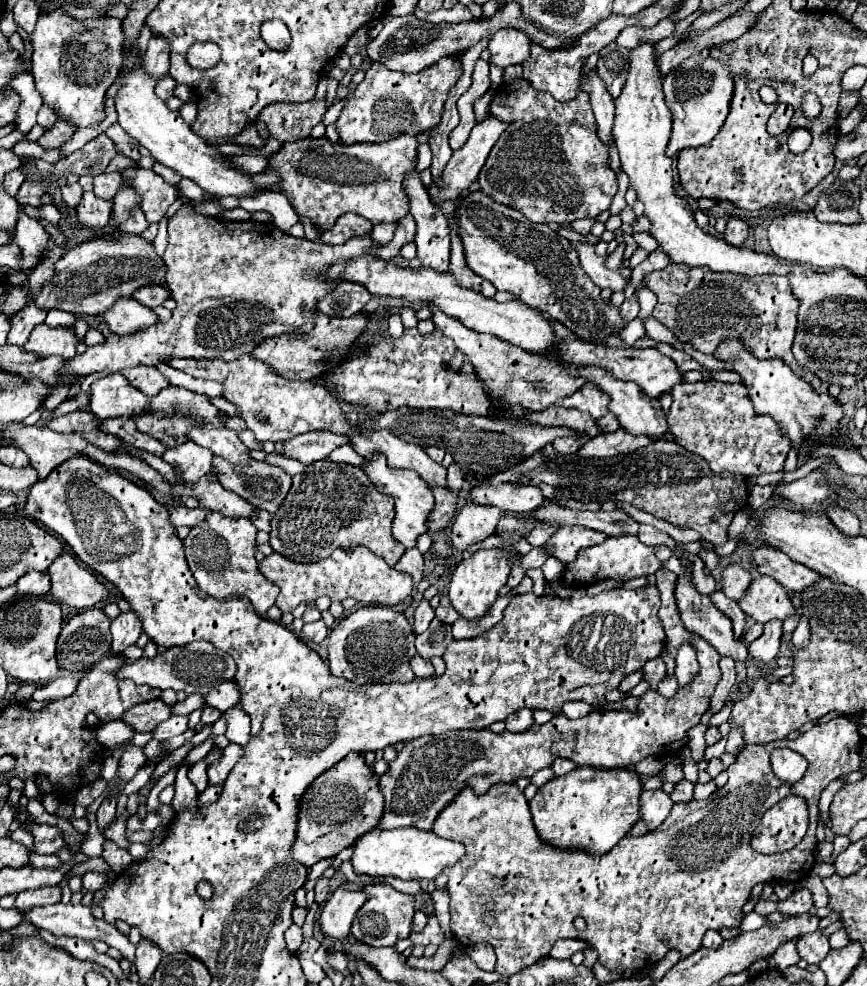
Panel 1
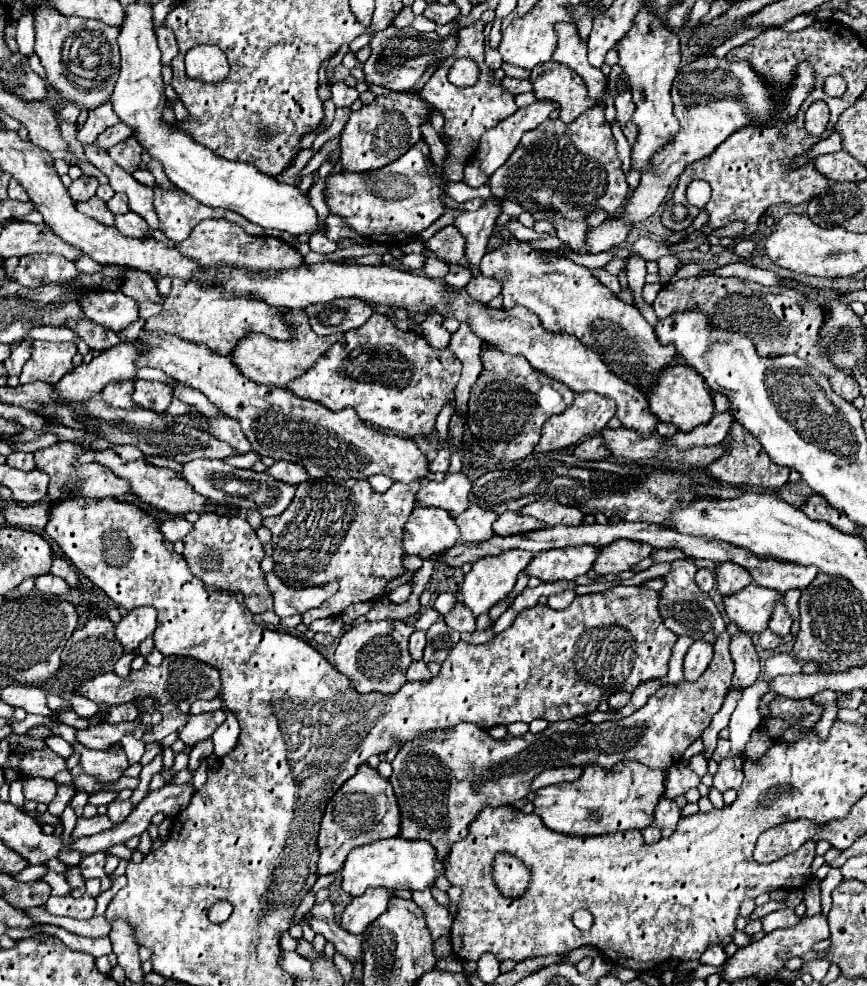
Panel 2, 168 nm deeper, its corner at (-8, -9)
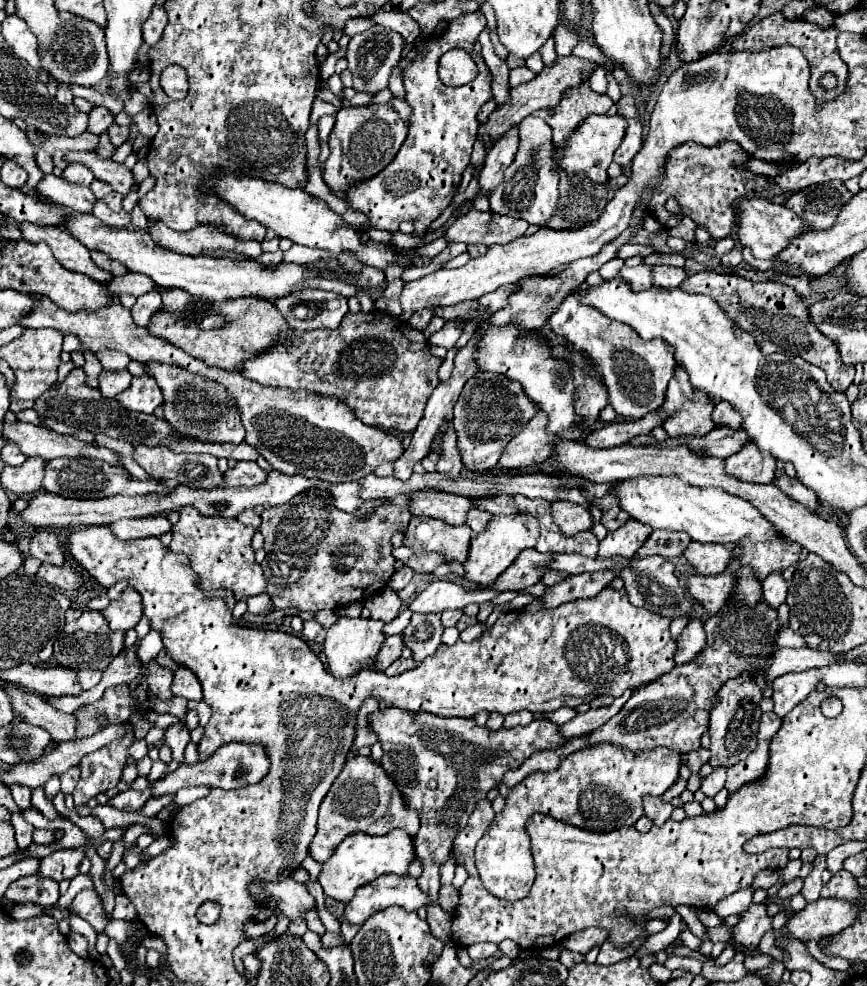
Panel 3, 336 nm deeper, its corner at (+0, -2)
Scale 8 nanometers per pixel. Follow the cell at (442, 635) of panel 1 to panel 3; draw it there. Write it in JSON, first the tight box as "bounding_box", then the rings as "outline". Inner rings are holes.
{"bounding_box":[402,613,442,663],"outline":[[[414,613],[410,619],[410,625],[404,629],[402,637],[404,637],[404,645],[412,651],[412,657],[416,663],[420,663],[424,657],[434,655],[438,645],[440,645],[440,637],[442,637],[442,623],[440,623],[440,615],[438,613]]]}

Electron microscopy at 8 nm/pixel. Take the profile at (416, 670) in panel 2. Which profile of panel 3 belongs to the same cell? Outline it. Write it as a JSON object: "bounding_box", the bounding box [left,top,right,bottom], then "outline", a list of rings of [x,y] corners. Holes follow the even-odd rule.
{"bounding_box":[384,659,416,677],"outline":[[[396,659],[388,669],[384,669],[384,673],[388,675],[388,677],[394,677],[394,675],[398,675],[398,673],[404,673],[404,671],[410,671],[412,667],[416,667],[416,663],[414,663],[414,659]]]}

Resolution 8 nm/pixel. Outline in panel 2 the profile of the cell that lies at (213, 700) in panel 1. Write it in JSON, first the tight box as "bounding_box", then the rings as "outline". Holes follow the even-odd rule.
{"bounding_box":[178,710,226,746],"outline":[[[214,710],[214,712],[204,712],[204,714],[188,714],[188,724],[178,732],[184,744],[194,746],[198,740],[210,738],[214,730],[226,720],[226,710]]]}

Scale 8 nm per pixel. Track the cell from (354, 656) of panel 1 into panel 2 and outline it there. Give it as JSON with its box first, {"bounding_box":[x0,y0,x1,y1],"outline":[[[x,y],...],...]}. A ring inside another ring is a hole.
{"bounding_box":[336,620,412,692],"outline":[[[380,620],[380,622],[362,622],[352,626],[338,642],[336,648],[336,668],[348,676],[350,686],[356,692],[396,692],[404,686],[406,670],[412,662],[408,652],[408,638],[412,634],[412,626],[402,620]]]}

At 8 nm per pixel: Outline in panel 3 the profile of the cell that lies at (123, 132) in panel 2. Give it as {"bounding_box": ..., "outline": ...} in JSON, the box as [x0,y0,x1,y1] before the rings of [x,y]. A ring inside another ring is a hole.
{"bounding_box":[108,123,130,147],"outline":[[[114,123],[114,127],[108,129],[108,133],[110,133],[110,141],[114,147],[120,147],[124,141],[130,139],[130,127],[120,127],[116,123]]]}

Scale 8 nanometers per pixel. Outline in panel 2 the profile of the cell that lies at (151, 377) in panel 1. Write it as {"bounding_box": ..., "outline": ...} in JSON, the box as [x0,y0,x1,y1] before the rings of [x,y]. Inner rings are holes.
{"bounding_box":[134,380,174,412],"outline":[[[136,380],[134,382],[134,402],[142,408],[164,412],[170,406],[170,400],[174,396],[172,386],[162,382],[148,382],[148,380]]]}

